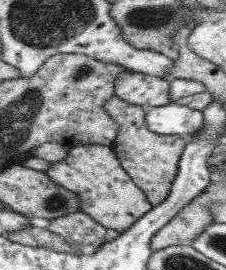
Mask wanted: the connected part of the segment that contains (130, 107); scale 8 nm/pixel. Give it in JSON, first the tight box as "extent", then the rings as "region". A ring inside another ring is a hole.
{"extent":[103,95,187,207],"region":[[[115,95],[103,104],[103,109],[107,111],[107,115],[115,121],[117,126],[115,140],[111,143],[115,157],[119,159],[119,163],[129,175],[129,179],[144,194],[150,207],[155,207],[163,202],[169,193],[187,137],[163,136],[151,132],[150,129],[147,129],[144,120],[145,108],[141,105],[129,104]]]}

